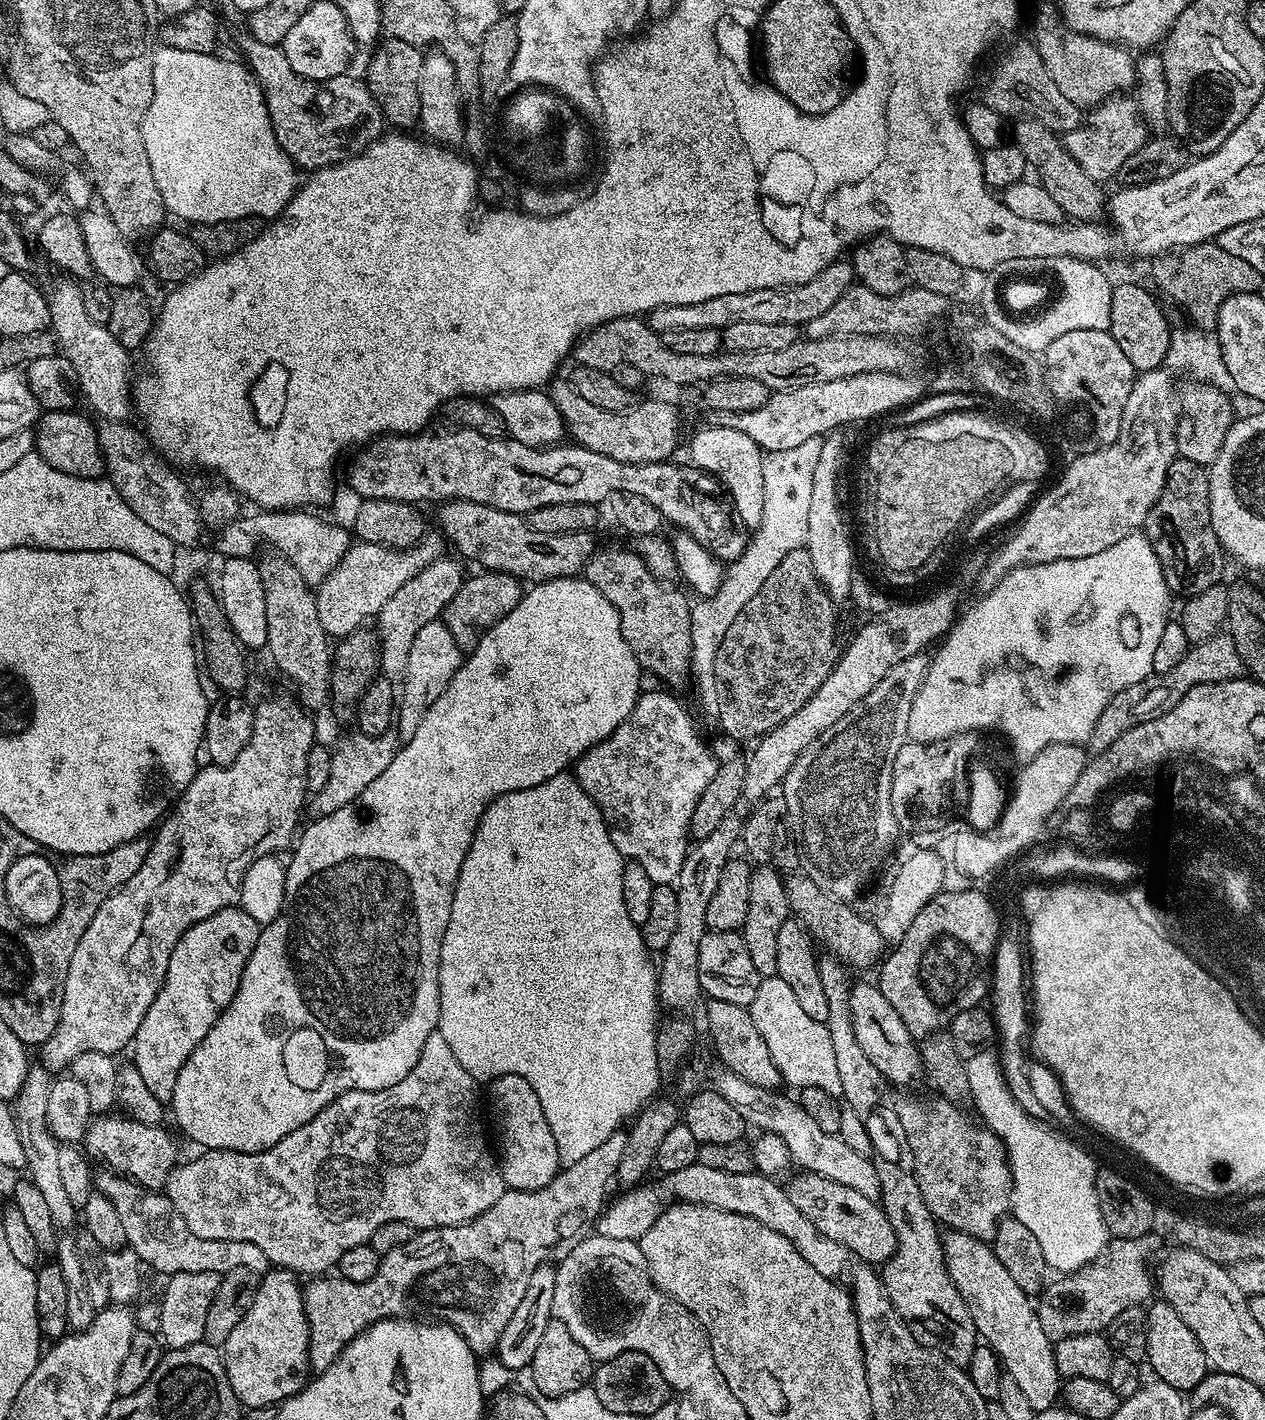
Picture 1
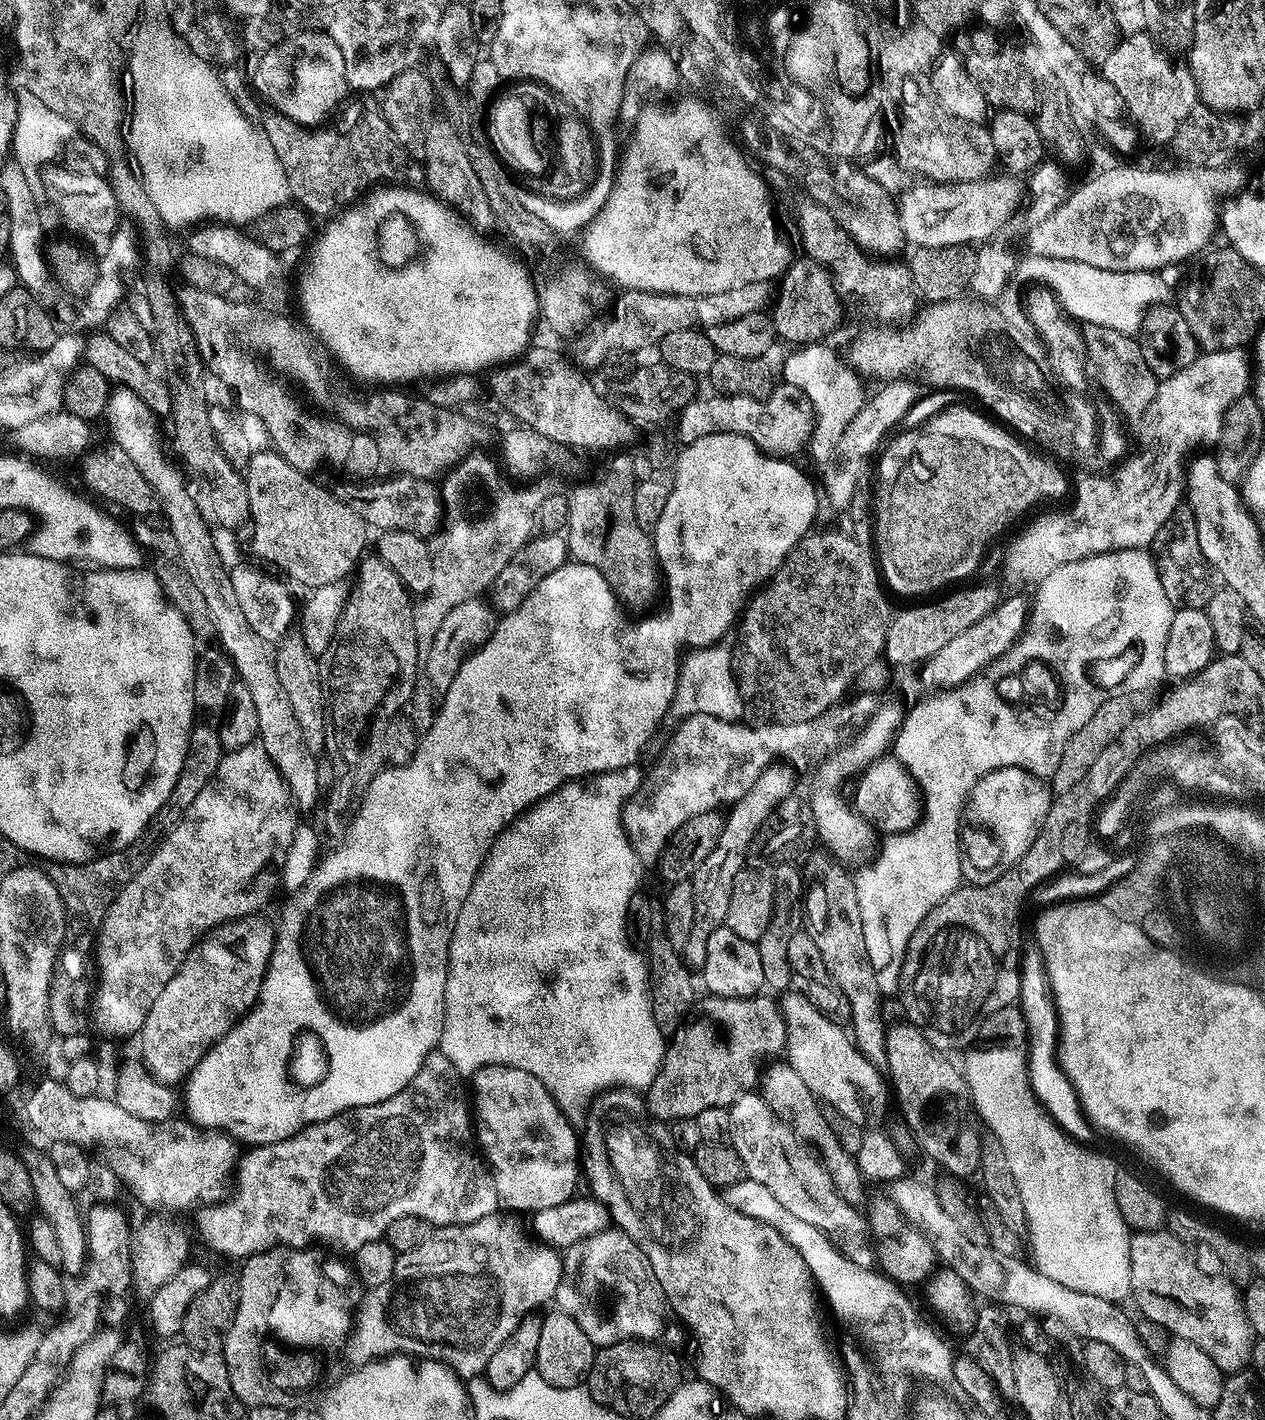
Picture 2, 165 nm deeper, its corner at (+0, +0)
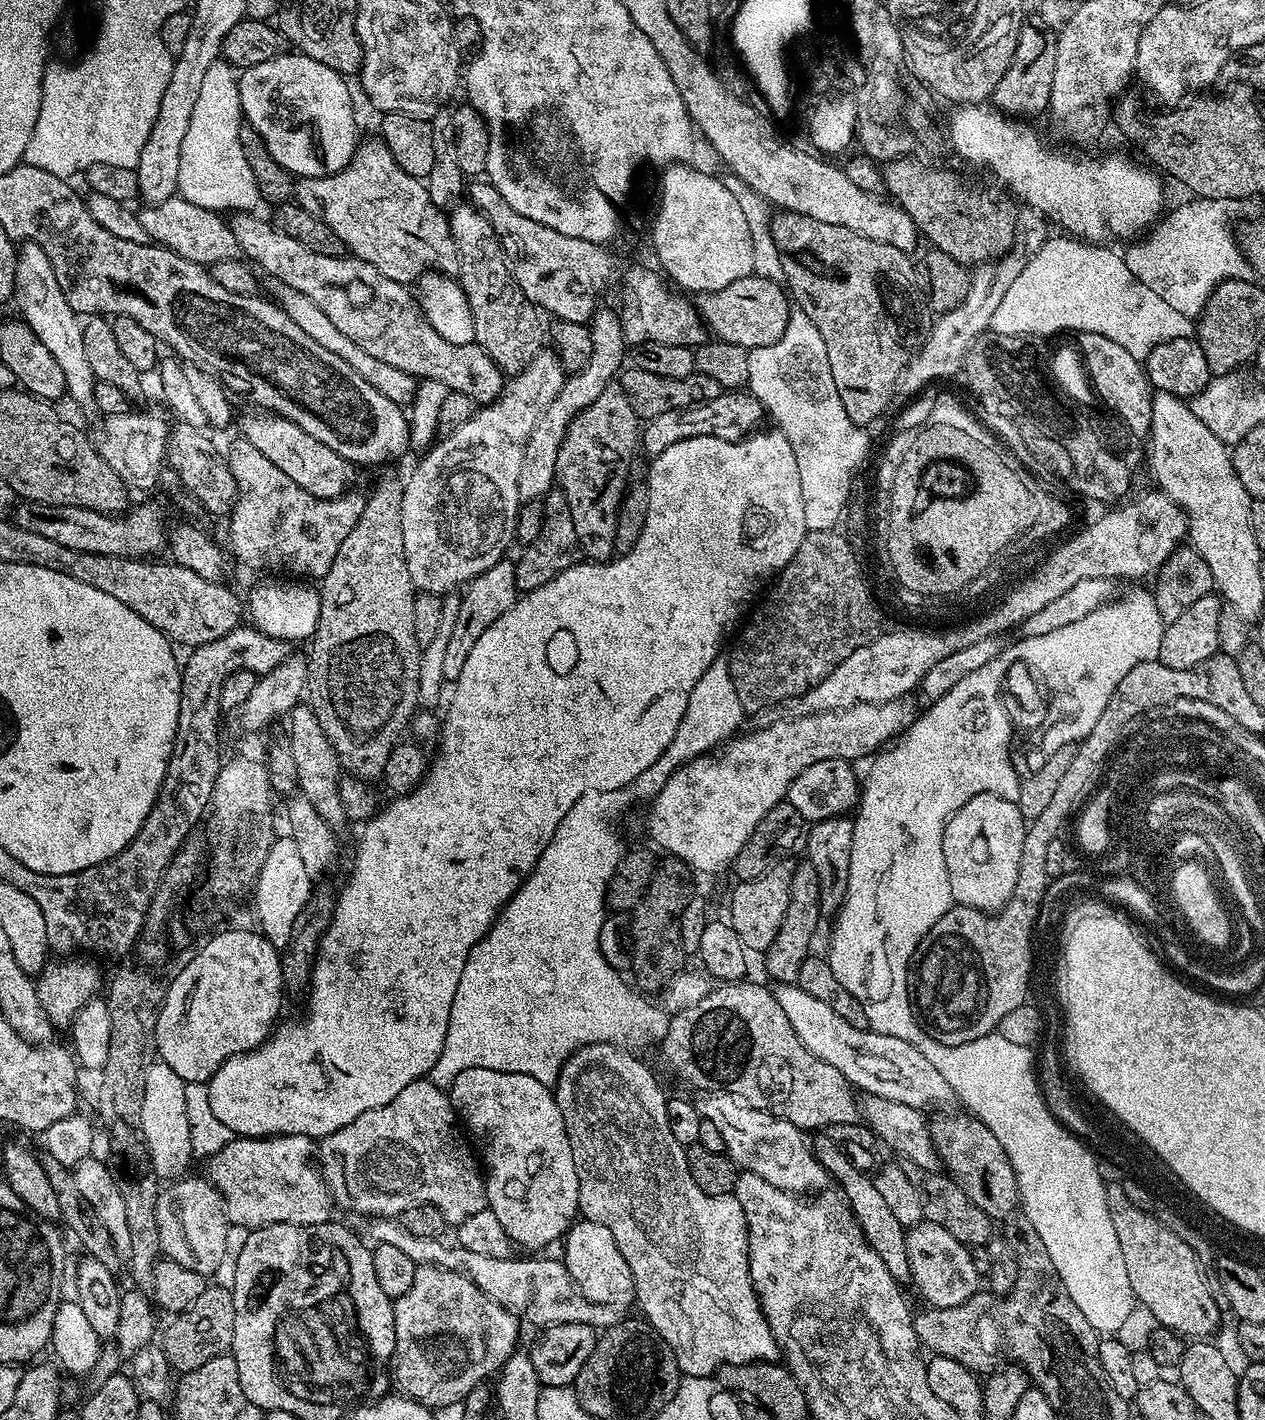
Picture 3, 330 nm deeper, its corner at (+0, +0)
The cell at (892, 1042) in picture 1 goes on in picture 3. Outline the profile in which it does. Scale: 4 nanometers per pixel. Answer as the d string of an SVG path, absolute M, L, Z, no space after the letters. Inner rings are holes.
M948 1110L937 1111L940 1113L928 1120L930 1138L940 1156L941 1165L946 1169L947 1175L951 1176L952 1181L963 1190L964 1197L974 1206L978 1206L978 1210L982 1210L993 1222L1007 1220L1009 1216L1017 1211L1020 1204L1020 1191L1014 1174L1014 1166L1010 1166L1010 1158L1006 1154L1004 1144L998 1142L998 1138L981 1120L977 1120L975 1116L967 1111L944 1111Z

